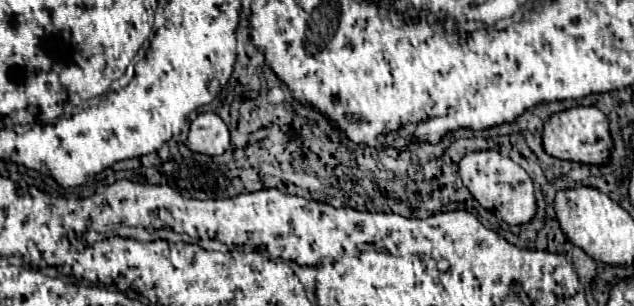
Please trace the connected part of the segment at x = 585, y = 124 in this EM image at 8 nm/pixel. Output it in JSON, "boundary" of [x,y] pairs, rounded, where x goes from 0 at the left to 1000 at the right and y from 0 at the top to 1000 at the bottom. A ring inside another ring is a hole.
{"boundary":[[[907,346],[888,366],[869,373],[856,418],[856,484],[866,510],[901,529],[923,536],[951,536],[961,516],[961,484],[967,477],[961,444],[961,399],[954,373],[938,346]]]}

